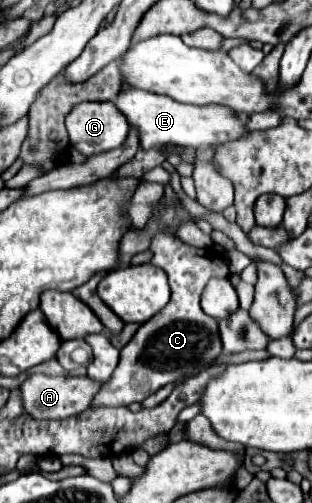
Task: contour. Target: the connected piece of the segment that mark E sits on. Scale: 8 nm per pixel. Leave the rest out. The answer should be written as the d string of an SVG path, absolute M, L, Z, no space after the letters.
M125 89L117 95L117 107L127 117L127 121L141 133L141 149L149 151L163 143L175 143L181 147L211 147L235 141L249 133L247 115L241 115L223 105L185 105L177 103L165 95L153 95L141 89Z

